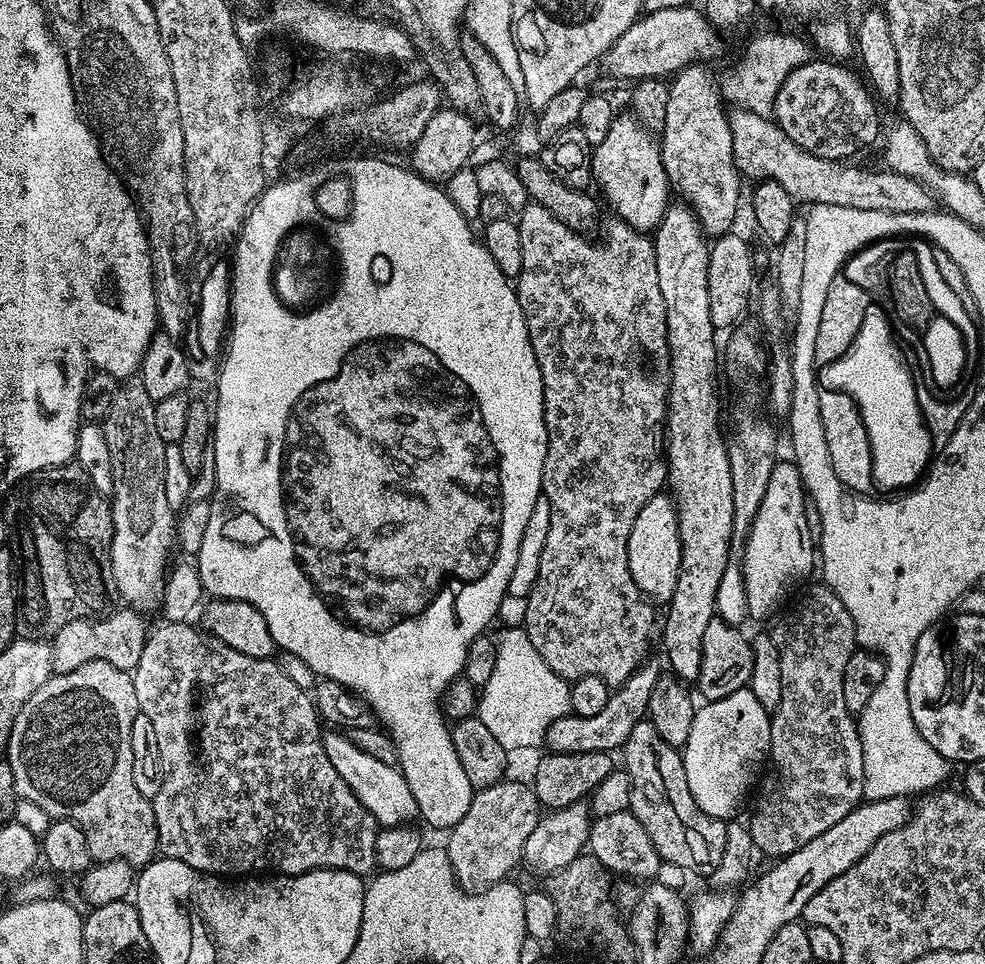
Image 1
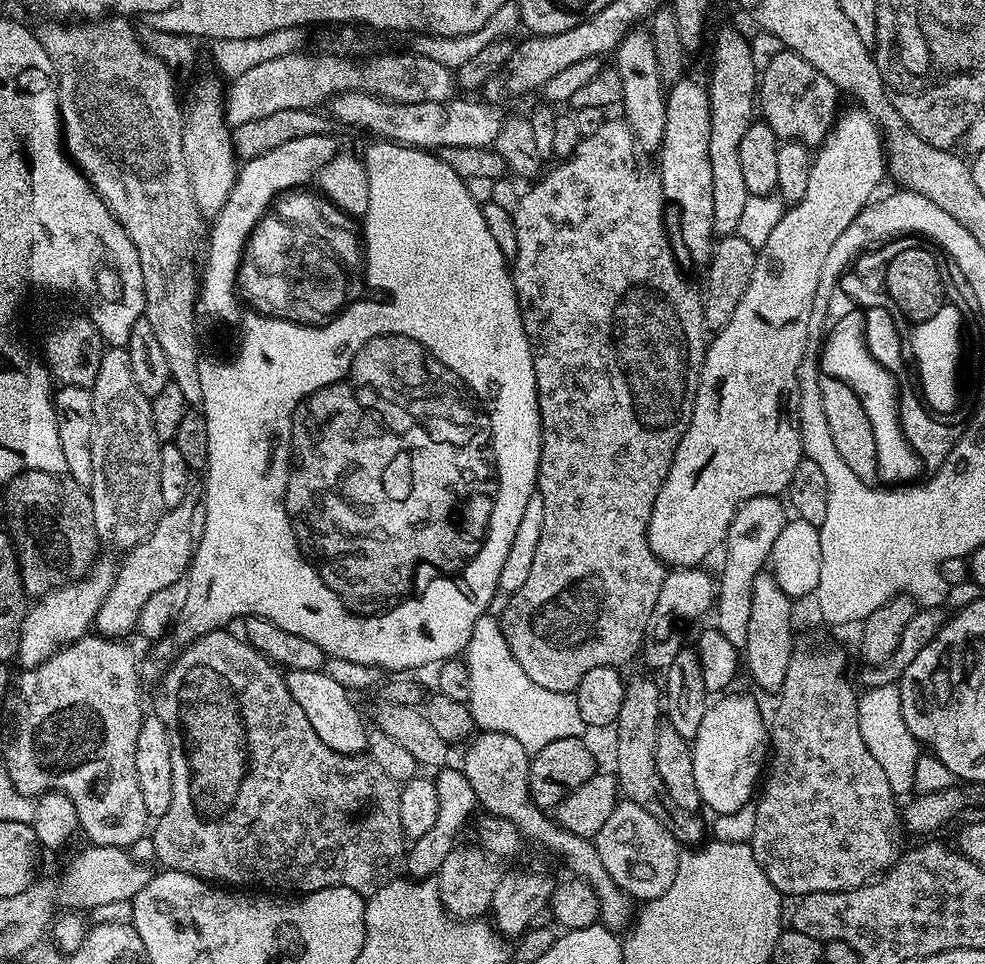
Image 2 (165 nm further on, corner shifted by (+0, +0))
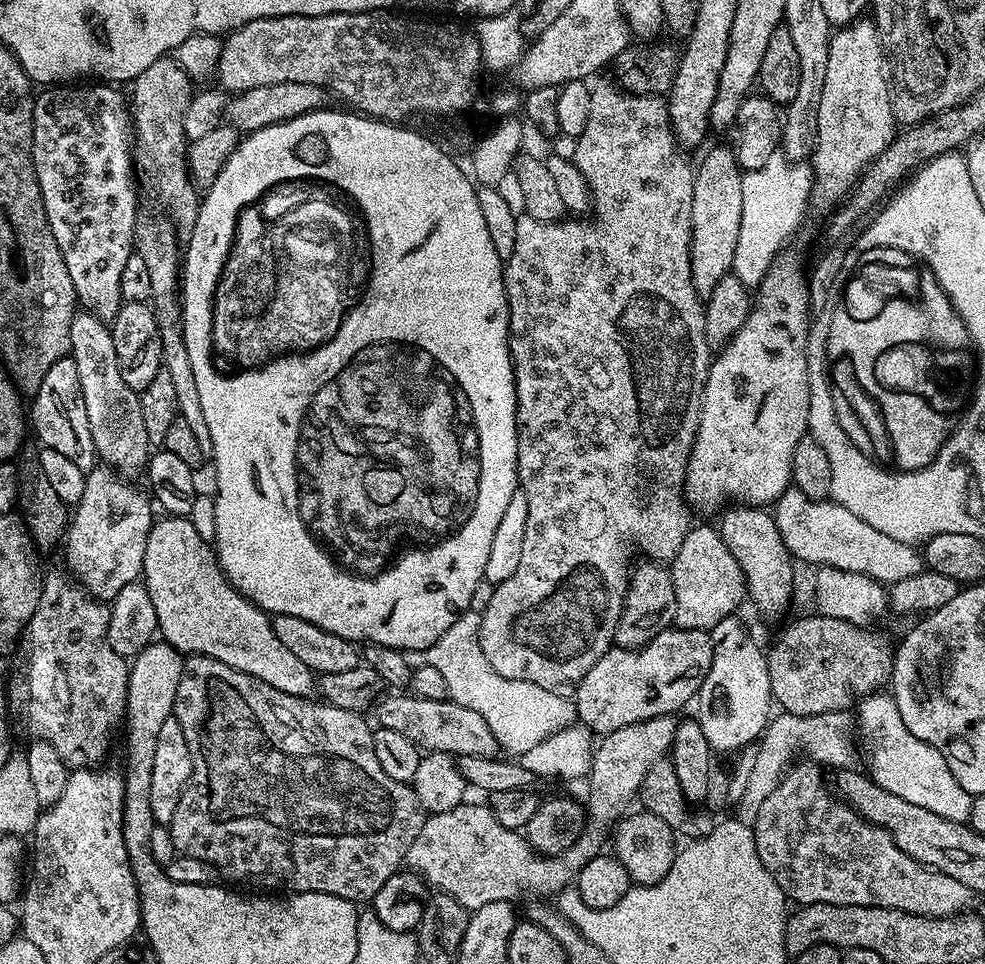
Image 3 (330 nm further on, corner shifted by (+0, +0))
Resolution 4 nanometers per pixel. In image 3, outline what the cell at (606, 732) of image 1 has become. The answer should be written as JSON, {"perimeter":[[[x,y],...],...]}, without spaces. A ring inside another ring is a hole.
{"perimeter":[[[689,527],[678,554],[670,561],[670,571],[676,599],[675,627],[710,630],[722,622],[722,618],[733,615],[740,603],[745,603],[746,585],[742,566],[734,562],[734,554],[726,550],[726,542],[722,542],[715,527]]]}

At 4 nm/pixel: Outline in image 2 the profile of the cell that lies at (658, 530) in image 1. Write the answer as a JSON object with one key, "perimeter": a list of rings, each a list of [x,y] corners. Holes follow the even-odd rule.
{"perimeter":[[[863,110],[855,111],[841,111],[839,113],[831,134],[825,138],[823,144],[815,153],[812,169],[810,170],[810,182],[806,186],[806,194],[802,196],[799,203],[783,213],[780,221],[771,231],[769,238],[766,239],[766,244],[759,248],[754,262],[754,274],[750,274],[750,286],[746,286],[746,294],[742,294],[742,302],[738,302],[738,307],[734,309],[730,322],[726,322],[726,326],[713,335],[716,336],[713,340],[711,337],[707,341],[704,362],[700,365],[700,381],[694,398],[690,426],[674,454],[672,465],[658,490],[658,498],[654,502],[654,510],[650,514],[650,526],[648,527],[650,550],[654,550],[654,554],[669,569],[695,568],[703,565],[705,563],[703,560],[719,544],[721,547],[727,541],[730,522],[736,512],[739,511],[741,504],[745,504],[748,500],[759,496],[779,497],[781,495],[780,491],[783,493],[789,487],[791,479],[794,478],[794,472],[798,470],[804,451],[800,441],[800,423],[798,422],[800,367],[806,350],[806,338],[810,330],[810,314],[814,306],[814,294],[818,288],[818,278],[822,276],[822,265],[826,262],[826,254],[830,254],[830,246],[834,246],[834,242],[838,242],[838,234],[842,234],[842,230],[846,230],[846,226],[850,224],[861,209],[868,207],[873,199],[872,191],[883,180],[886,180],[886,157],[884,155],[882,129],[867,112]]]}

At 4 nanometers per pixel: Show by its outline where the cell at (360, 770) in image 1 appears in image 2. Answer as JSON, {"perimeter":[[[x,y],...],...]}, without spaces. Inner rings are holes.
{"perimeter":[[[294,670],[284,676],[286,686],[290,690],[290,698],[302,706],[302,714],[306,714],[310,726],[314,726],[314,734],[330,746],[330,750],[341,752],[347,756],[357,755],[361,751],[362,742],[367,741],[369,729],[364,728],[364,720],[358,709],[352,705],[353,697],[338,682],[334,682],[327,671]]]}

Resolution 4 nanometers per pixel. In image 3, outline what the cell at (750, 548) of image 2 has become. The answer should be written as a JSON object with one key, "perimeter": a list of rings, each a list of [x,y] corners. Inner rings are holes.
{"perimeter":[[[733,614],[722,618],[722,622],[710,629],[714,658],[710,662],[710,674],[706,674],[694,701],[694,719],[702,726],[702,734],[706,734],[706,742],[710,742],[716,754],[736,754],[742,748],[755,745],[774,712],[765,649],[760,649],[759,642],[738,617]]]}

